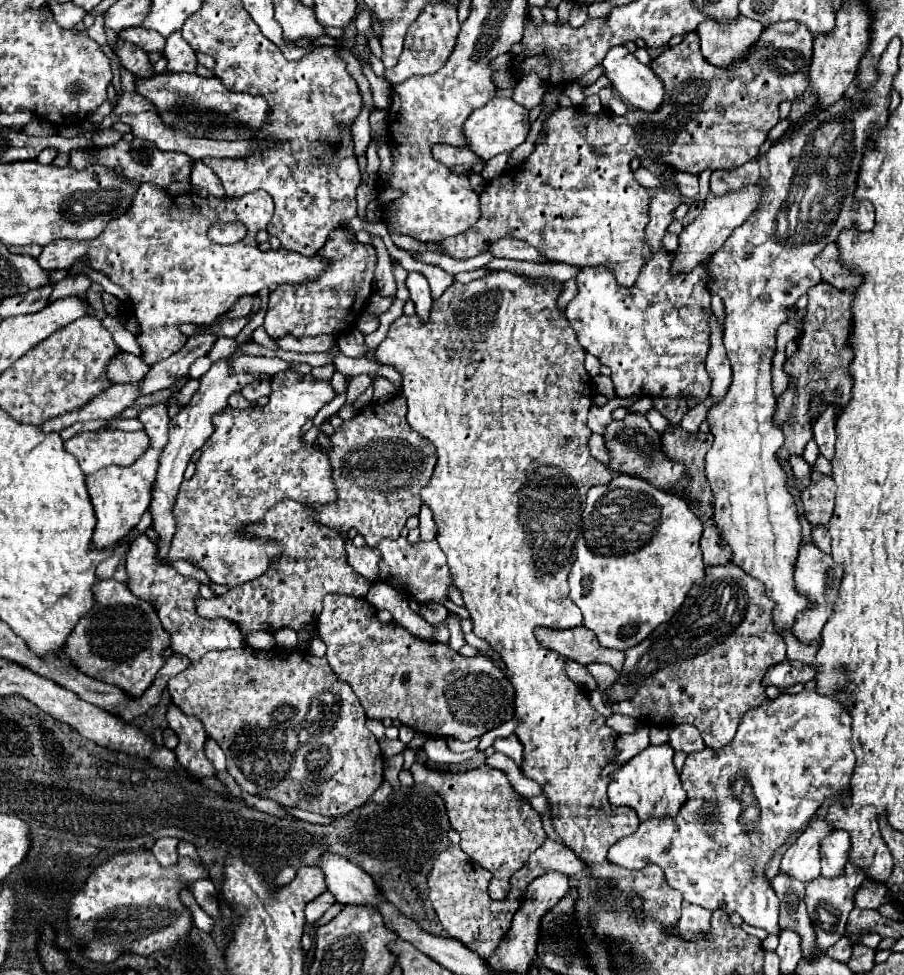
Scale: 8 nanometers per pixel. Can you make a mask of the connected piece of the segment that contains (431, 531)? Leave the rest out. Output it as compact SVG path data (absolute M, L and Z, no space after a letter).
M422 504L418 518L420 540L435 539L437 535L437 526L433 519L433 513L427 505Z

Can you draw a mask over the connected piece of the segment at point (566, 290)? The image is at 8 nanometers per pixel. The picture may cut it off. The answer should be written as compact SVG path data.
M572 278L563 284L563 290L561 290L561 294L559 294L559 308L561 308L561 310L565 310L565 306L567 306L567 304L576 296L577 290L575 278Z

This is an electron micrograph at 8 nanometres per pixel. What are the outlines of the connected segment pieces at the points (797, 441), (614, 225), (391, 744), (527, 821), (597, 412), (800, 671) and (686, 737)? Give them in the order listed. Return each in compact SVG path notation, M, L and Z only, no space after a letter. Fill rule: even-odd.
M821 282L813 286L809 292L809 304L805 312L805 330L799 340L799 348L793 358L785 362L785 372L795 376L795 390L787 390L779 402L794 402L793 412L783 418L783 422L775 420L783 430L785 442L779 450L779 458L789 458L793 454L801 454L805 444L813 438L811 432L811 416L809 416L809 394L821 394L825 402L833 404L839 410L851 398L851 378L847 374L847 366L851 362L851 350L847 350L847 338L851 330L849 306L853 302L853 294L849 290L835 290L829 284Z
M779 22L779 24L771 24L767 26L757 44L751 46L749 54L743 58L743 60L737 60L735 66L731 64L727 70L725 68L719 68L719 66L713 66L709 60L703 58L700 50L699 38L697 38L697 32L691 32L687 34L677 46L673 48L667 48L659 58L653 60L651 68L655 70L655 74L659 74L659 78L665 82L665 88L667 88L667 98L663 100L663 110L659 110L659 114L643 114L639 110L629 110L625 116L615 116L611 112L599 112L597 114L589 114L585 112L583 108L557 108L549 114L549 118L545 120L543 128L545 128L545 142L539 144L533 154L521 164L521 166L515 166L515 168L509 168L505 170L501 176L493 178L491 182L485 184L483 192L479 194L481 198L481 218L479 222L459 234L457 238L447 238L447 240L441 240L441 242L435 242L439 246L439 252L441 254L447 254L451 258L457 258L457 260L467 260L467 258L473 258L473 256L479 256L483 252L487 252L491 248L493 242L501 240L501 238L517 238L517 240L523 240L527 244L531 244L533 248L539 250L539 254L547 260L547 262L565 262L565 264L573 264L573 266L605 266L621 286L633 286L635 280L639 278L641 274L641 268L649 262L651 258L651 248L649 244L645 242L645 226L647 226L647 188L643 188L641 184L635 182L633 178L633 172L629 168L629 162L633 158L651 158L655 162L663 162L667 166L675 166L677 170L681 172L693 172L693 174L701 174L703 170L733 170L735 166L741 166L745 162L749 162L751 158L755 158L759 154L759 148L761 144L765 142L767 138L767 132L779 122L779 104L783 100L795 100L797 96L801 96L807 86L809 86L809 66L811 66L811 46L813 46L813 38L811 38L811 32L799 24L799 22ZM667 122L667 134L661 132L661 126Z
M381 738L379 740L379 746L381 746L383 756L387 756L387 758L403 752L403 748L405 748L405 744L401 740L387 740L387 738Z
M415 762L411 766L411 774L417 784L427 784L443 798L449 822L461 834L461 850L493 872L493 880L489 884L491 898L505 899L511 876L545 840L539 812L535 812L531 804L513 790L507 774L497 768L481 766L463 774L449 774L431 770L423 762Z
M615 396L615 398L611 398L605 406L593 406L593 408L589 410L589 422L587 422L587 426L591 428L591 432L603 434L605 426L613 420L613 418L611 418L611 412L613 412L615 408L619 408L619 406L629 408L631 402L635 402L635 400L639 400L639 398L643 398L643 396L631 396L631 398Z
M783 660L767 670L763 676L763 686L777 686L777 688L787 688L801 683L805 684L815 678L815 670L811 665L803 664L799 661Z
M677 724L677 726L671 726L671 730L669 730L669 744L675 750L683 750L685 754L689 754L693 750L703 748L703 738L695 726Z

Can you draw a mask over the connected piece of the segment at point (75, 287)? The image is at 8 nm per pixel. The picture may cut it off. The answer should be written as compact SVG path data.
M75 274L75 276L65 276L63 280L53 284L53 292L49 302L57 300L57 298L67 298L67 296L81 296L87 292L87 288L91 286L91 280L87 276Z

